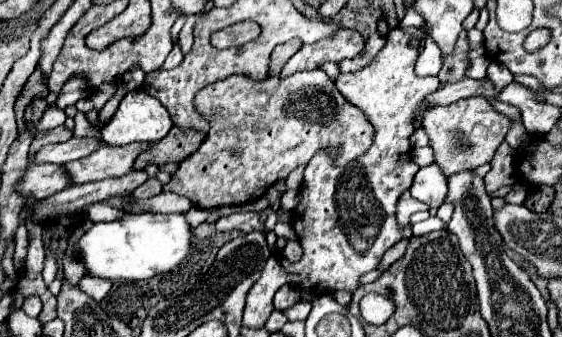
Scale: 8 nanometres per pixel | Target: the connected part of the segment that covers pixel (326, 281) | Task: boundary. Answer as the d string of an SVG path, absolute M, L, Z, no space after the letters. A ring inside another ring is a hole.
M402 28L390 30L386 36L386 46L374 56L372 64L352 72L352 74L340 74L334 82L336 88L342 92L342 96L360 108L368 122L374 126L374 142L368 148L368 152L352 164L346 164L344 168L332 164L332 158L328 152L316 152L316 156L308 162L304 172L304 182L300 186L300 202L292 212L292 226L298 230L298 240L302 242L302 258L298 262L288 262L288 280L292 284L314 292L316 296L336 292L336 290L356 290L358 278L370 270L376 270L382 254L392 248L400 240L408 240L412 236L412 228L402 228L396 222L394 210L400 194L412 186L414 174L418 172L418 166L410 160L410 134L414 132L412 116L414 110L422 104L422 100L436 92L440 88L440 80L436 76L416 76L414 64L418 58L418 50L410 46L412 36L402 32Z

